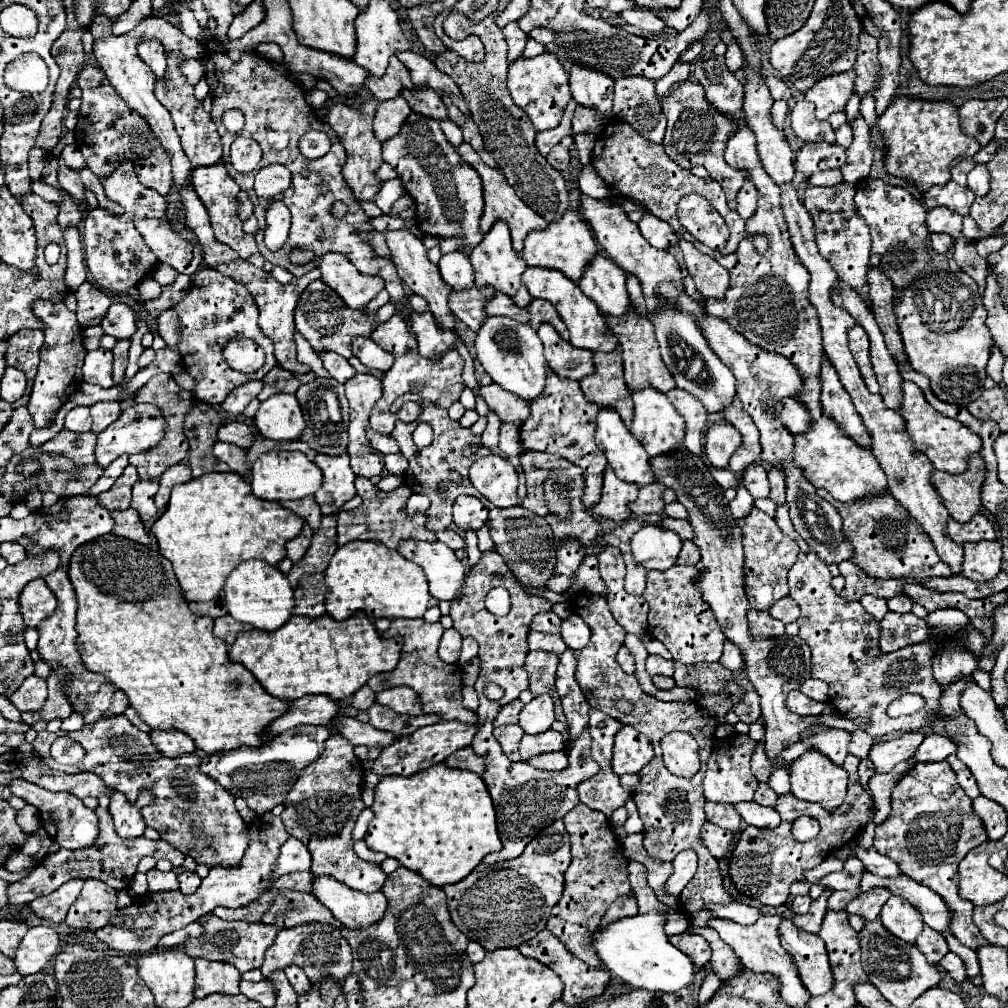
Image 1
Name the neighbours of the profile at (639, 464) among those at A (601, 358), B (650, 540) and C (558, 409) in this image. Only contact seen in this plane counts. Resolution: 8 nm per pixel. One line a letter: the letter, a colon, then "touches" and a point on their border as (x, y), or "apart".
A: touches (617, 413)
B: apart
C: touches (595, 430)

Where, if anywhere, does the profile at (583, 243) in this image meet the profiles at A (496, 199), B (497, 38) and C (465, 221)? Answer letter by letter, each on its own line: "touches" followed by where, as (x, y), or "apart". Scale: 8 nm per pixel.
A: touches (530, 231)
B: touches (558, 216)
C: apart

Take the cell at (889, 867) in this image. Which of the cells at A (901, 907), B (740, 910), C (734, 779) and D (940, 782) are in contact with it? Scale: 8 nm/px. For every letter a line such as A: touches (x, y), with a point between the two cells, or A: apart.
A: apart
B: apart
C: apart
D: touches (889, 857)

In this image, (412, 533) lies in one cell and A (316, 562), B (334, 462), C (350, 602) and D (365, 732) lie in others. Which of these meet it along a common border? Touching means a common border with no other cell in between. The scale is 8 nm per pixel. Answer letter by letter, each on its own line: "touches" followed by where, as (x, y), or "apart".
A: touches (336, 530)
B: touches (355, 486)
C: touches (371, 539)
D: apart

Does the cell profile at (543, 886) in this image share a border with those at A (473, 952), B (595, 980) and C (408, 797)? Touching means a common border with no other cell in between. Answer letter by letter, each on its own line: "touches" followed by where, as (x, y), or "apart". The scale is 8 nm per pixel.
A: touches (479, 943)
B: touches (531, 938)
C: touches (463, 878)

